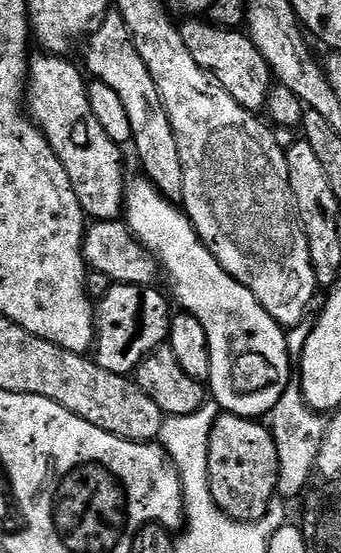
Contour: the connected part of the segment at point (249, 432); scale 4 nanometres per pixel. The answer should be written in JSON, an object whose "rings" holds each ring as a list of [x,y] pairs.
{"rings":[[[218,413],[211,428],[207,452],[209,487],[215,504],[236,522],[256,524],[266,517],[269,505],[278,497],[279,455],[268,425],[238,414]]]}

